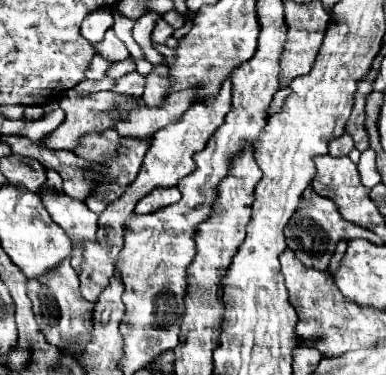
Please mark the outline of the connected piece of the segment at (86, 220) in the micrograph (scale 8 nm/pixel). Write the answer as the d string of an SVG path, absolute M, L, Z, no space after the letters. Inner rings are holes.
M46 185L42 187L44 191L44 207L48 209L50 217L54 223L58 223L66 235L72 241L72 267L80 273L82 271L82 243L86 239L96 241L96 231L98 231L98 215L94 215L86 203L80 203L76 199L70 199L68 195L56 195L52 189Z

